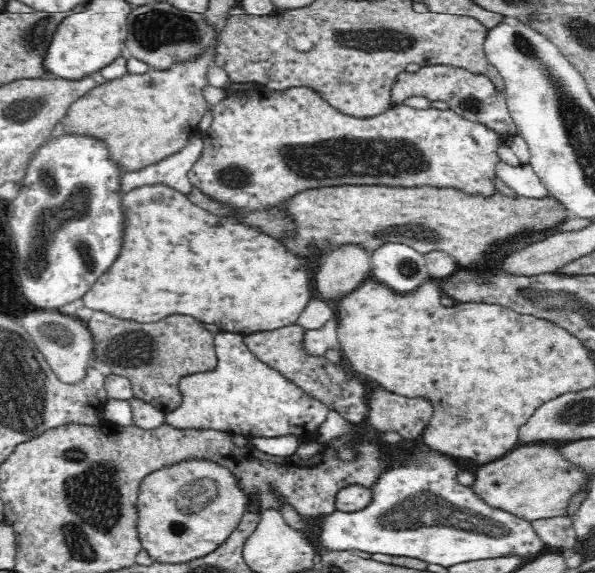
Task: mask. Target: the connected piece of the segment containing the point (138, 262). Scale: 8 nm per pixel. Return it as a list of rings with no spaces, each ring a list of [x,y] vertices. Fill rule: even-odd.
[[[165,184],[136,187],[122,197],[120,205],[122,205],[125,224],[121,251],[111,267],[106,269],[91,286],[91,289],[83,295],[82,300],[85,307],[139,323],[151,323],[167,316],[186,315],[195,317],[196,320],[202,321],[204,324],[214,323],[221,332],[239,333],[245,336],[255,332],[273,331],[297,323],[297,318],[311,297],[310,272],[303,266],[303,260],[290,252],[283,243],[252,229],[250,226],[242,225],[242,223],[232,221],[225,216],[209,213],[201,206],[195,205],[184,193]]]

